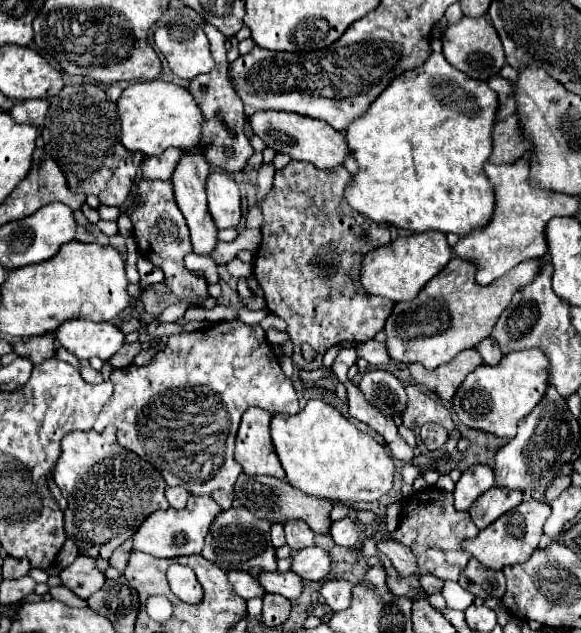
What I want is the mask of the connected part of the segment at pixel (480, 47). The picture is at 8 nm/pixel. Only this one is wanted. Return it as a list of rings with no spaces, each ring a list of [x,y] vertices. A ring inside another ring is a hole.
[[[462,17],[458,23],[448,23],[442,35],[442,53],[452,67],[480,81],[488,81],[490,77],[498,75],[504,65],[504,51],[500,47],[500,39],[496,37],[496,31],[486,17]]]

